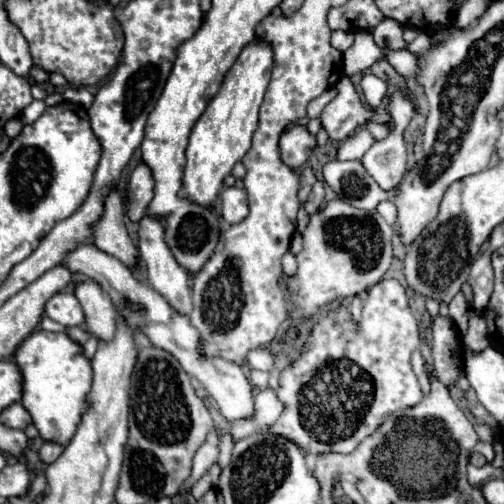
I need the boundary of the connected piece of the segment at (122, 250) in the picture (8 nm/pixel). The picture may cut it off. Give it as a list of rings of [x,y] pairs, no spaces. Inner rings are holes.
[[[118,192],[110,194],[110,198],[106,200],[104,216],[98,220],[94,230],[94,246],[118,258],[128,268],[134,268],[140,264],[138,248],[132,242],[124,224],[124,210],[122,210],[122,200]]]

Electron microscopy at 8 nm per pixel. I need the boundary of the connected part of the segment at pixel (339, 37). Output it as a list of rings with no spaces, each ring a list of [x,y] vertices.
[[[336,30],[332,34],[332,46],[338,48],[340,52],[344,52],[346,48],[350,48],[354,42],[354,34],[352,32],[344,32],[344,30]]]

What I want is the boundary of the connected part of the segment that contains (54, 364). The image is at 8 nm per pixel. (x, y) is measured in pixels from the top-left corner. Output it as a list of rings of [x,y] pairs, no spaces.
[[[36,330],[18,346],[14,362],[22,374],[22,406],[32,416],[40,436],[68,444],[86,408],[86,394],[90,390],[92,368],[82,354],[82,346],[72,342],[64,332]]]

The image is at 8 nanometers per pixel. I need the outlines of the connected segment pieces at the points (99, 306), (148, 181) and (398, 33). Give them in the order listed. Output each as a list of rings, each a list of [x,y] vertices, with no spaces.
[[[92,280],[76,286],[74,296],[82,304],[88,332],[102,342],[110,342],[116,334],[116,308],[110,296]]]
[[[140,158],[128,184],[128,208],[130,208],[128,214],[132,222],[138,222],[144,216],[152,196],[154,196],[154,176],[150,166]]]
[[[384,18],[378,26],[376,26],[376,44],[380,48],[390,48],[390,50],[400,50],[406,48],[406,42],[402,38],[402,24],[392,20],[392,18]]]

